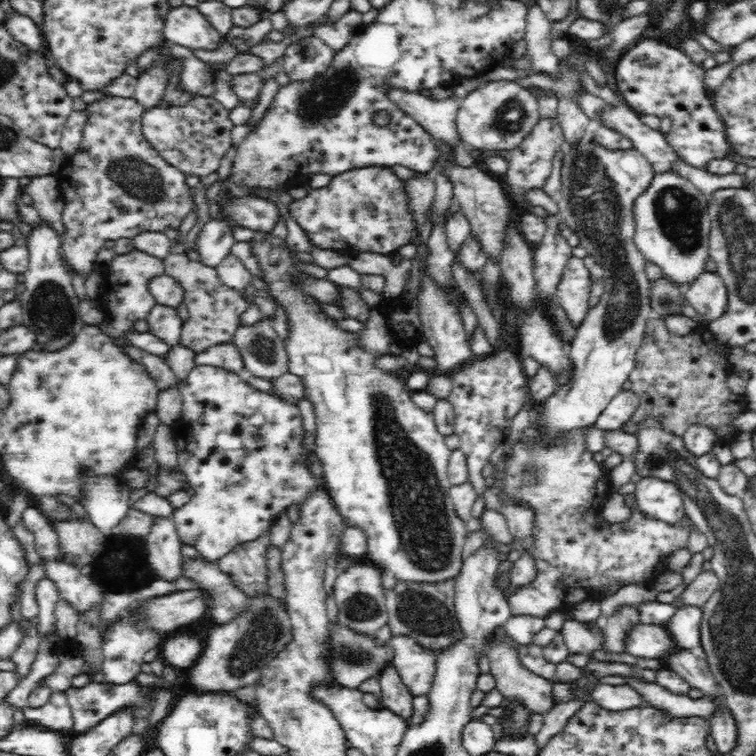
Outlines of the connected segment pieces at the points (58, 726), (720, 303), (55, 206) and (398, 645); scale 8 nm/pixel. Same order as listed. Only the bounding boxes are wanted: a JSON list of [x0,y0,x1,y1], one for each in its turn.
[[19,692,73,734],[684,271,727,329],[23,175,64,238],[387,635,439,696]]

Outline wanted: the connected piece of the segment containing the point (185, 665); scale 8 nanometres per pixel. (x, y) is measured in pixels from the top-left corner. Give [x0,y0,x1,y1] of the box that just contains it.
[159,632,205,672]

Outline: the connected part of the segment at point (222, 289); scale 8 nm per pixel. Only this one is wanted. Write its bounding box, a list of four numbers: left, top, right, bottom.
[163,253,249,354]

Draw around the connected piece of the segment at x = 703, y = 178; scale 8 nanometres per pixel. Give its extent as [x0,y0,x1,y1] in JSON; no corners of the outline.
[672,161,745,196]

